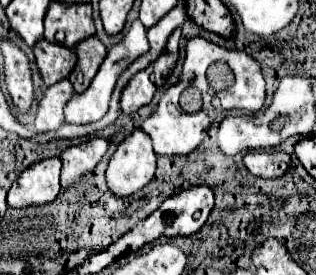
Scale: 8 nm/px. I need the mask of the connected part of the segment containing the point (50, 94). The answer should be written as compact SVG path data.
M62 79L56 85L46 87L42 99L38 101L36 119L34 119L34 127L38 129L38 133L54 131L64 123L62 107L72 95L74 95L74 87L68 79Z

